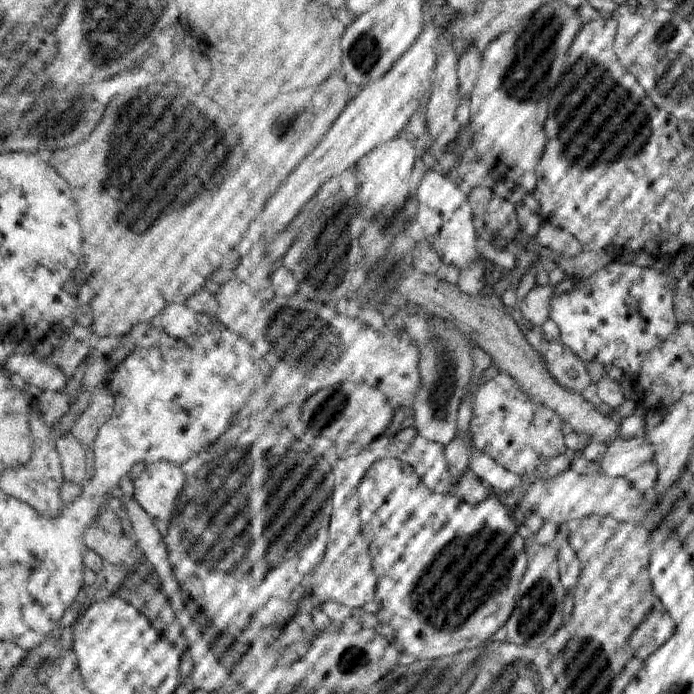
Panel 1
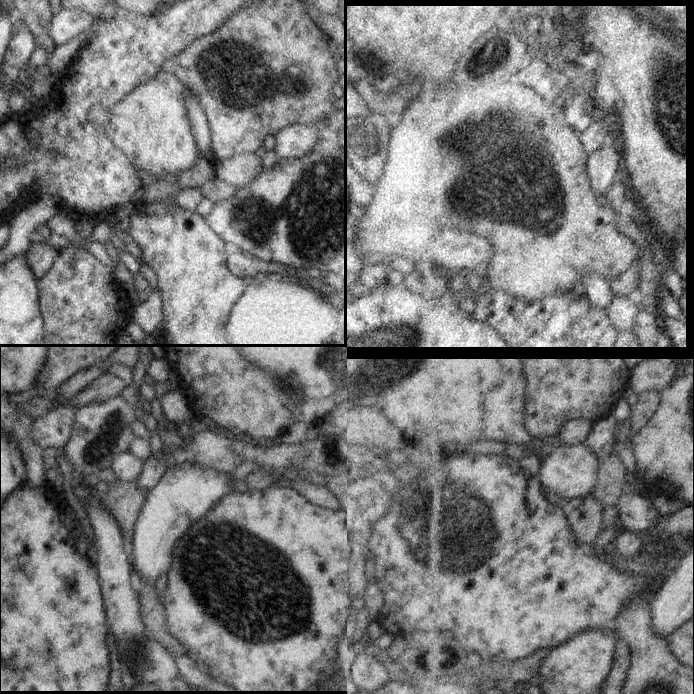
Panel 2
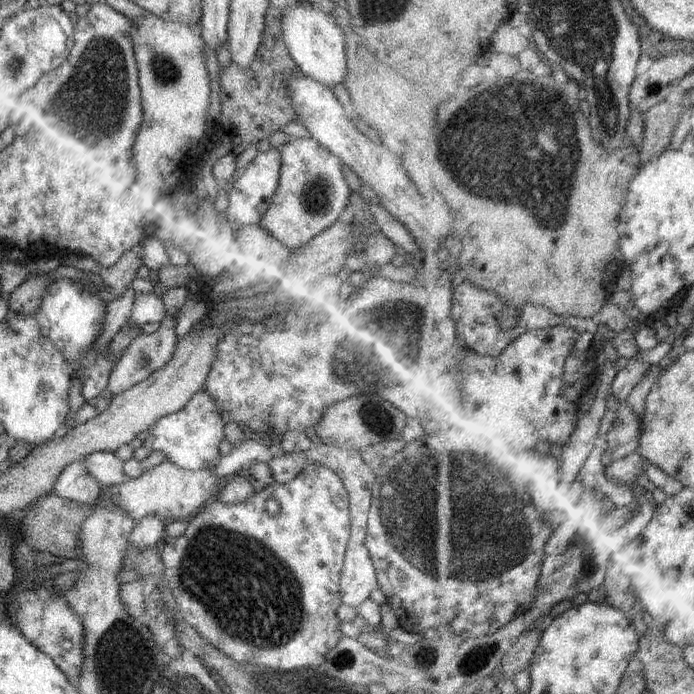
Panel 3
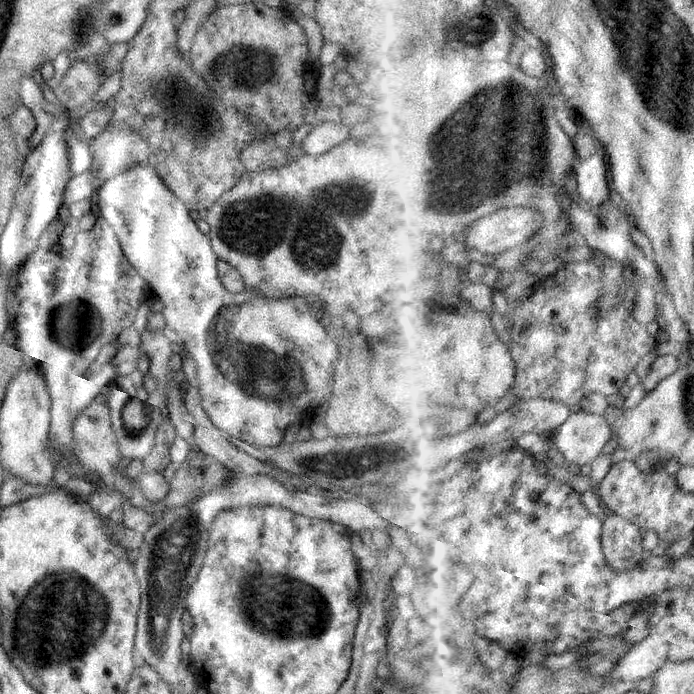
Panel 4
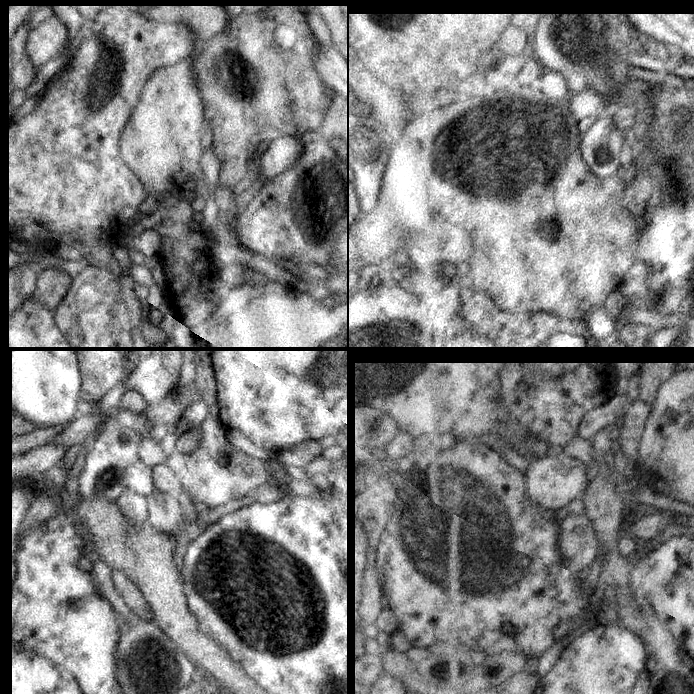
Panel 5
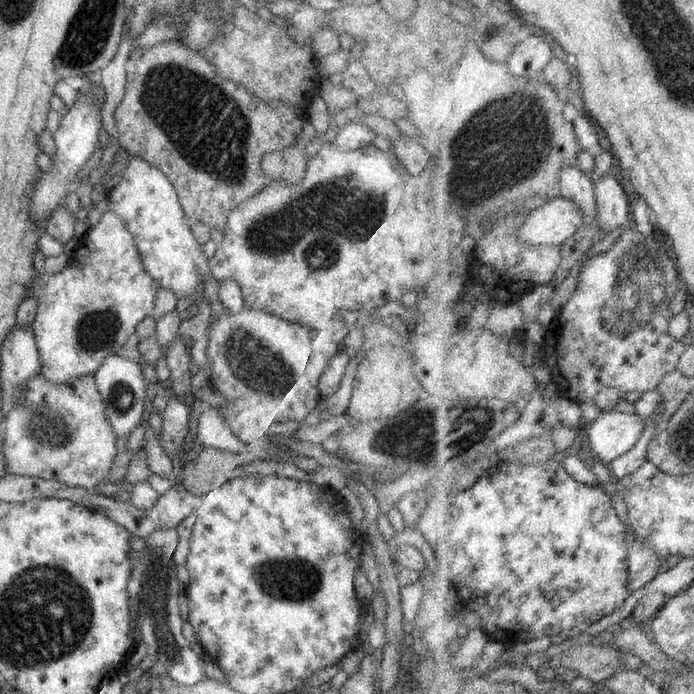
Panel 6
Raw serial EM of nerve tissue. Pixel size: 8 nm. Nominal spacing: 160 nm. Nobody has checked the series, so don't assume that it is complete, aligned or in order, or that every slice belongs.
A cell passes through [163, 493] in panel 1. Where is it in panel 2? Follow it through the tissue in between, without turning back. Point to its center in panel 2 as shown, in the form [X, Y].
[572, 471]

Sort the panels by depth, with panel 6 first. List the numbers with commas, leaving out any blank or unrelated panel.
6, 4, 2, 5, 3, 1

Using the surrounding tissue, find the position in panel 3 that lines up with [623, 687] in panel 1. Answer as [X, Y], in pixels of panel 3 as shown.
[77, 692]

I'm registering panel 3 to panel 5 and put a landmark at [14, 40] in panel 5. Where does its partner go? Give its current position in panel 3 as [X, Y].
[9, 35]

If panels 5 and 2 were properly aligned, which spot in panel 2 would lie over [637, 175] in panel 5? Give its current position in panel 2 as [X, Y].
[638, 172]

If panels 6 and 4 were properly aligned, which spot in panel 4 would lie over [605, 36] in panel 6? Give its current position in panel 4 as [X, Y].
[586, 36]

